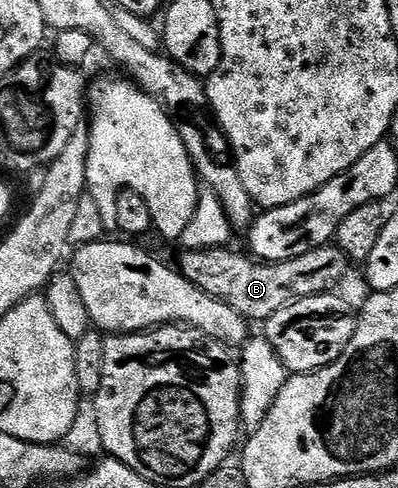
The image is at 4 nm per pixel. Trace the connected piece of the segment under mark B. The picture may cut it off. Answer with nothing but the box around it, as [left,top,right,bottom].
[177,246,349,322]

